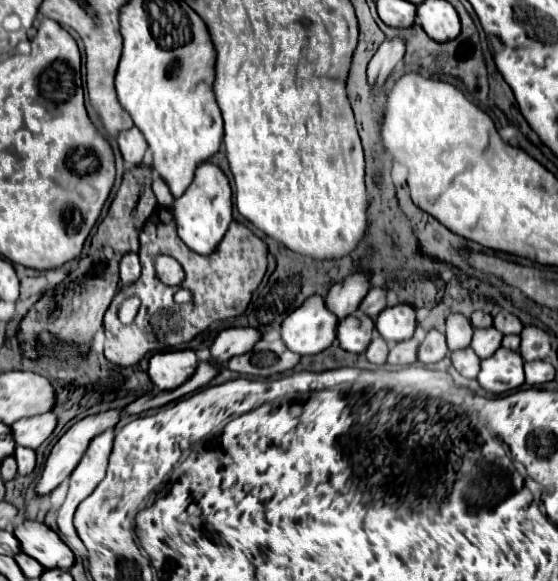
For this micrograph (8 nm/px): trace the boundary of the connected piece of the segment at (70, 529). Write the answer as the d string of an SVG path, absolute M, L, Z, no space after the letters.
M112 428L102 432L100 436L96 436L90 442L84 458L80 460L80 464L76 466L76 470L70 476L70 490L68 490L68 496L66 496L66 500L60 508L60 514L58 514L58 526L60 526L60 532L64 534L66 544L72 544L72 546L82 544L76 530L74 530L72 516L74 516L78 504L86 496L90 496L94 492L94 488L98 486L98 482L104 478L108 456L112 452L112 442L114 442Z

